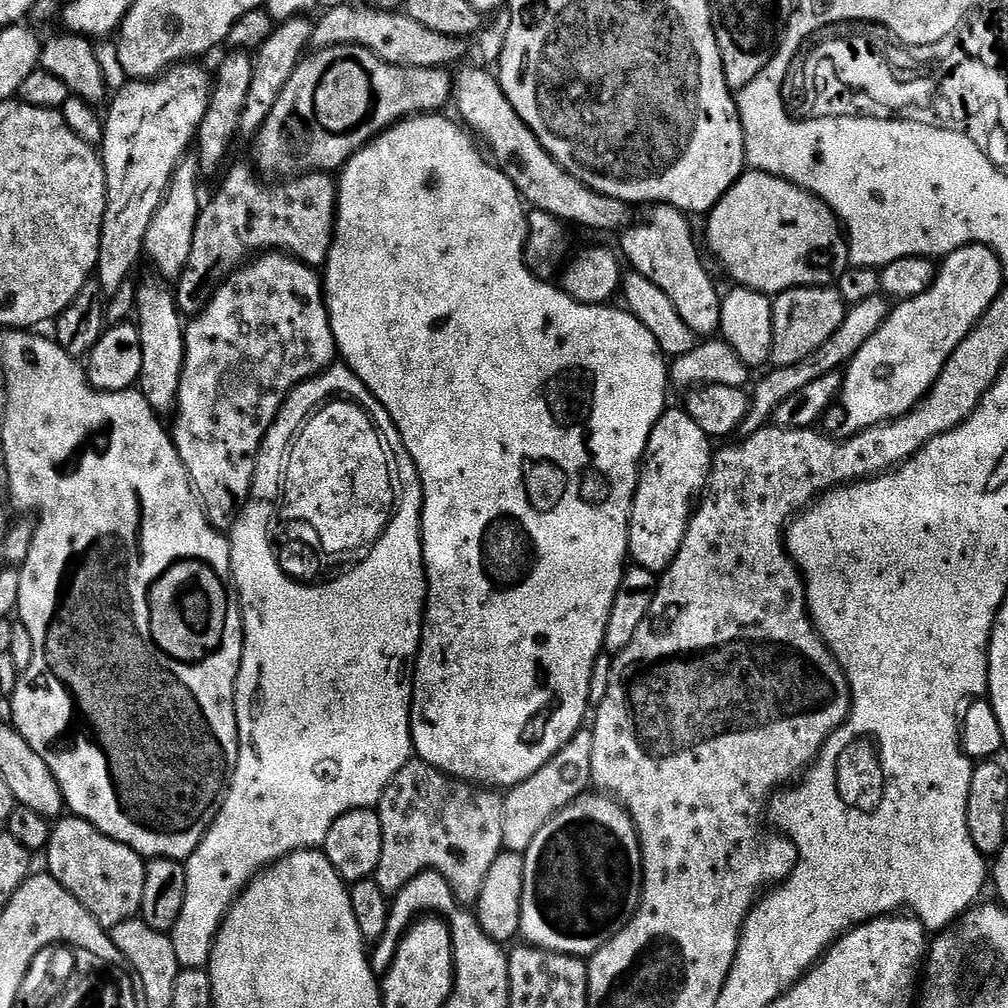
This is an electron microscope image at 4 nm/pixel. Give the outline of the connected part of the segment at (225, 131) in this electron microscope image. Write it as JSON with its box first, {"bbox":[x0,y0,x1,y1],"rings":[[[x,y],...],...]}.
{"bbox":[194,51,254,177],"rings":[[[229,51],[227,55],[217,66],[216,72],[214,68],[212,95],[208,98],[208,109],[194,141],[194,152],[200,162],[200,171],[205,177],[221,171],[220,163],[231,150],[232,139],[240,132],[242,110],[246,110],[246,97],[250,95],[250,82],[254,78],[253,57],[249,53]]]}

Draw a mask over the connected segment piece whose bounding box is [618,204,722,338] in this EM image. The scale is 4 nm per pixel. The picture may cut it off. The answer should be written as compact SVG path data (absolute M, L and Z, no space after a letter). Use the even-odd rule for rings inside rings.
M654 204L643 209L631 226L619 233L619 251L631 271L650 278L678 310L678 318L690 326L698 338L712 338L720 330L721 289L716 289L700 252L696 249L696 236L692 233L692 224L685 213L668 204Z

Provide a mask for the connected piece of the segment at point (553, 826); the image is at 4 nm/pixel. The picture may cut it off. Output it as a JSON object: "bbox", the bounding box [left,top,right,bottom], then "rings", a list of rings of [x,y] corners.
{"bbox":[520,794,644,958],"rings":[[[585,794],[578,797],[570,806],[566,806],[557,816],[550,818],[542,830],[538,830],[538,838],[530,842],[528,851],[523,853],[524,858],[524,889],[522,890],[522,922],[520,923],[520,936],[531,947],[544,948],[548,952],[561,952],[567,956],[591,958],[598,949],[606,946],[610,938],[614,938],[634,918],[640,905],[640,896],[644,893],[644,863],[640,853],[640,839],[636,836],[634,822],[628,816],[627,810],[622,807],[611,795]]]}

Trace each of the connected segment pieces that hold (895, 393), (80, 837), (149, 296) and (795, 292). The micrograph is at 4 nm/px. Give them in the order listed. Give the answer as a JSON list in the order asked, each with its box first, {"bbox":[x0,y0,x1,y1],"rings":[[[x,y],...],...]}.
[{"bbox":[823,244,1006,440],"rings":[[[967,244],[943,257],[936,281],[922,294],[899,301],[889,311],[886,322],[870,338],[870,342],[866,342],[866,346],[862,346],[862,350],[858,350],[858,354],[846,366],[838,397],[840,420],[825,419],[823,431],[833,440],[849,440],[862,430],[884,424],[888,420],[897,420],[899,416],[907,414],[934,386],[950,354],[954,354],[962,338],[970,334],[990,302],[994,302],[996,295],[1002,291],[1003,284],[1000,283],[1003,280],[1006,280],[1006,274],[1000,268],[1000,259],[981,244]]]},{"bbox":[47,814,146,930],"rings":[[[68,814],[55,821],[47,856],[47,871],[105,930],[139,917],[146,860],[130,846],[102,834],[89,820]]]},{"bbox":[134,279,186,414],"rings":[[[155,279],[146,281],[144,285],[141,283],[136,289],[134,316],[142,338],[142,374],[138,391],[146,398],[146,402],[150,402],[156,413],[165,414],[171,413],[176,406],[178,382],[184,369],[186,324],[176,306],[173,289],[163,279]]]},{"bbox":[772,286,846,368],"rings":[[[832,286],[791,288],[772,301],[772,359],[777,368],[802,362],[822,342],[826,342],[842,326],[846,305],[840,293]]]}]

